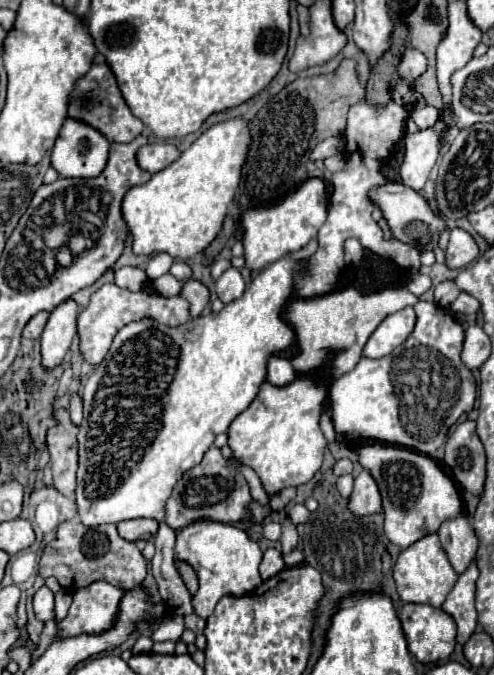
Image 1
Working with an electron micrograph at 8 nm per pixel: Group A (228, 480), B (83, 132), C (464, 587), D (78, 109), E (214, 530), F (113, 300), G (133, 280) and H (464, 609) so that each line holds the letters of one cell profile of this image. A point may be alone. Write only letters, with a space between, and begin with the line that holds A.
A
B
C H
D
E
F
G

